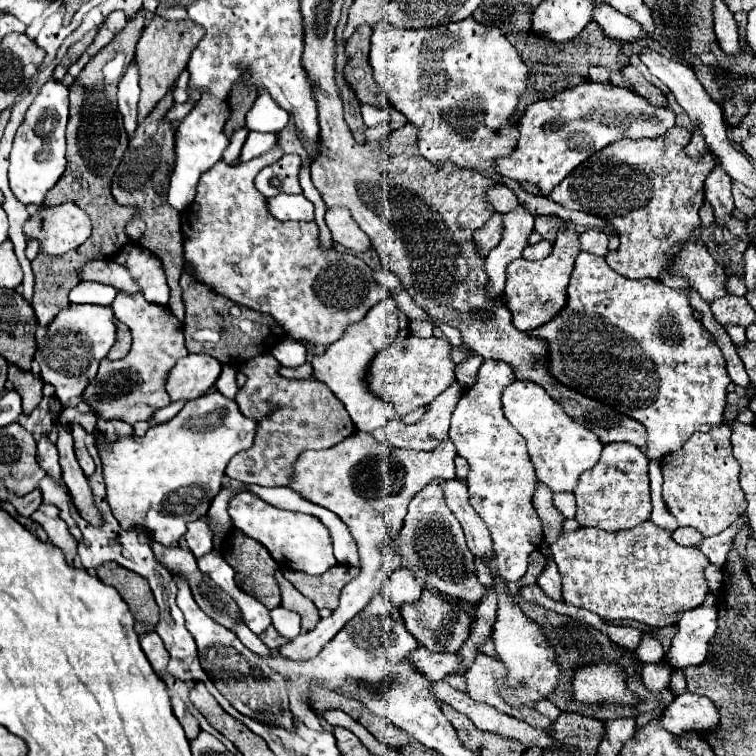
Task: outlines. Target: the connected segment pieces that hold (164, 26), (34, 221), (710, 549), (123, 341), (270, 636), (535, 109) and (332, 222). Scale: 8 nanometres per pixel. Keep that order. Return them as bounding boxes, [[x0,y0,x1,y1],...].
[[135,16,203,122],[25,202,91,256],[699,516,747,566],[107,320,131,360],[259,626,289,650],[495,80,673,196],[325,209,371,252]]

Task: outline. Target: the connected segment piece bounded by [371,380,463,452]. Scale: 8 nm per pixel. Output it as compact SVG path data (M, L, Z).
M455 380L447 390L443 390L431 404L429 410L425 412L425 416L417 422L417 424L405 424L399 418L389 420L385 426L373 430L371 434L379 440L379 442L391 442L391 446L399 446L399 448L411 448L411 450L435 450L435 446L443 444L445 440L449 440L449 420L451 420L451 412L455 410L457 400L463 394L463 386L459 386L459 382Z

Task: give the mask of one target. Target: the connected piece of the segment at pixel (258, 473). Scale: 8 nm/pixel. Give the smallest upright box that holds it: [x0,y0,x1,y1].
[225,354,355,486]

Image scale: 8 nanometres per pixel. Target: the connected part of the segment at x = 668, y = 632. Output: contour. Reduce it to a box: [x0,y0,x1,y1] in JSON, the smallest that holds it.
[655,626,677,652]

